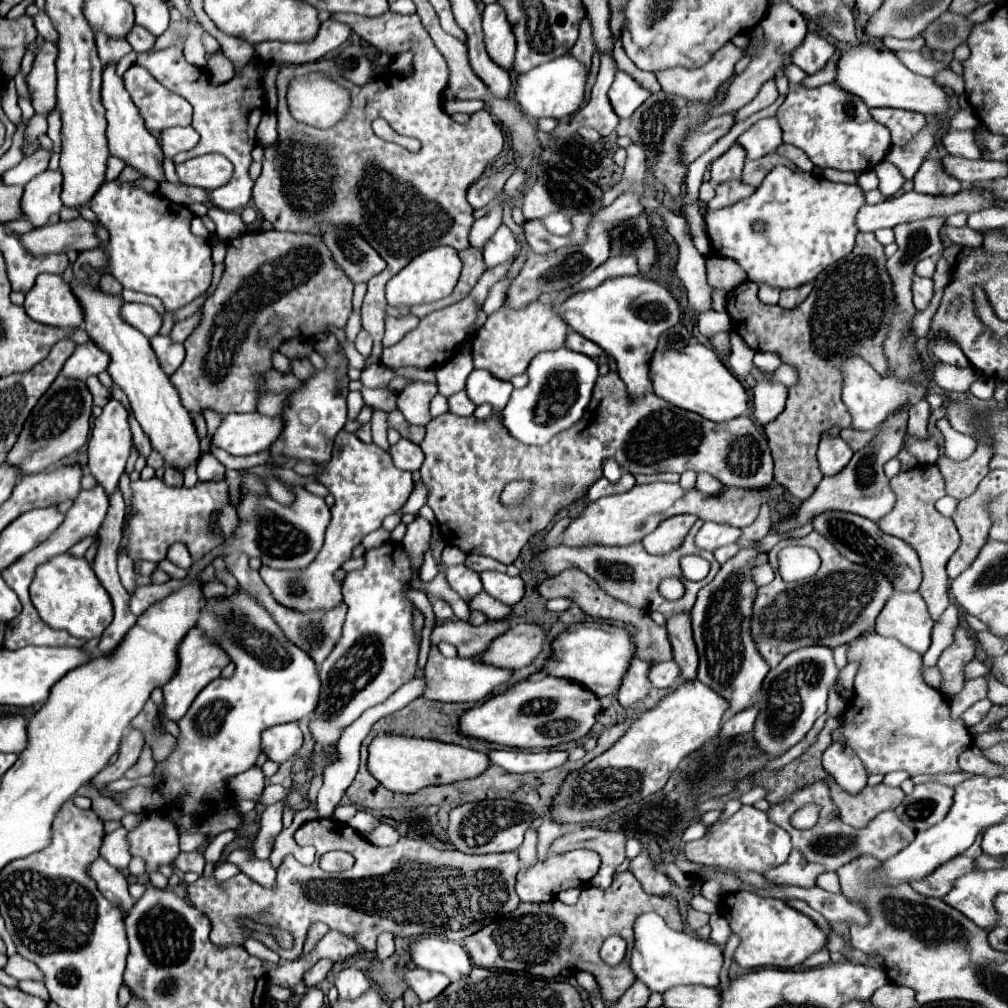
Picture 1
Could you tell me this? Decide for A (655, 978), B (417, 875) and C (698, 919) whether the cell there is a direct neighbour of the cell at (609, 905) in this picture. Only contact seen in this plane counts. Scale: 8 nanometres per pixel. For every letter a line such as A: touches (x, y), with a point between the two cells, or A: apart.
A: touches (634, 935)
B: touches (491, 922)
C: touches (685, 922)

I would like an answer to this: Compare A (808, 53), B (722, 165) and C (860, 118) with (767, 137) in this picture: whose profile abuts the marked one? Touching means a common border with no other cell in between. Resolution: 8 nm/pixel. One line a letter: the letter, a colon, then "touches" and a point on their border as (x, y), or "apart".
A: apart
B: touches (743, 149)
C: touches (779, 127)

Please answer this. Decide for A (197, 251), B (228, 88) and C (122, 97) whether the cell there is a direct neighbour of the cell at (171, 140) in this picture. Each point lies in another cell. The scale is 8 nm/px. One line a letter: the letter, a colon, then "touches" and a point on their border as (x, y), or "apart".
A: apart
B: touches (194, 147)
C: touches (161, 147)

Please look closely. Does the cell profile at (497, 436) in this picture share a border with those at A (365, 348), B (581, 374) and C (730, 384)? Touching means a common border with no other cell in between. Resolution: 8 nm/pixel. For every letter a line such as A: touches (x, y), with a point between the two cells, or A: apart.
A: apart
B: touches (556, 433)
C: touches (695, 412)

